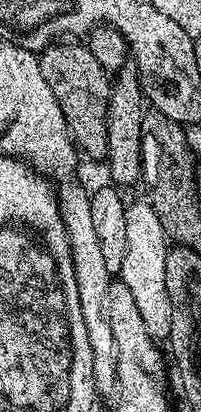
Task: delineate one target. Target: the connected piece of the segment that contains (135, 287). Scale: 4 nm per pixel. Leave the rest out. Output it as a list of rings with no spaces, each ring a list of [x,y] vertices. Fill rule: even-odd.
[[[148,202],[131,203],[127,207],[124,222],[128,246],[124,250],[120,282],[128,286],[129,292],[132,293],[136,310],[140,310],[140,318],[144,318],[148,334],[162,342],[169,337],[172,326],[172,302],[168,298],[168,286],[164,282],[164,262],[168,251],[164,226],[160,226],[160,218],[156,218],[156,210]]]

